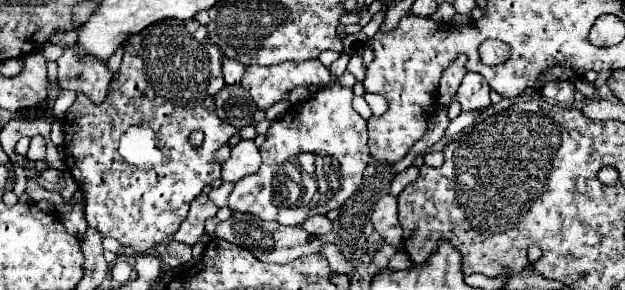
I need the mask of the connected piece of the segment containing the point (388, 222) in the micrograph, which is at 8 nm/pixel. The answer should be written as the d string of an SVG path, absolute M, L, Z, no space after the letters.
M384 195L378 199L374 213L372 213L372 225L384 239L384 243L392 245L394 249L402 249L402 227L398 223L396 215L396 197Z

